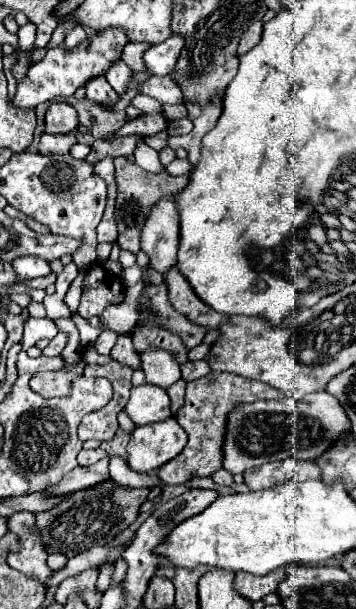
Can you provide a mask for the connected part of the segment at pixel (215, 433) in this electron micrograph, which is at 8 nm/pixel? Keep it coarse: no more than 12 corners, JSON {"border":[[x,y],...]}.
{"border":[[210,372],[176,412],[184,450],[158,468],[186,484],[222,468],[224,424],[240,402],[280,400],[264,382]]}

